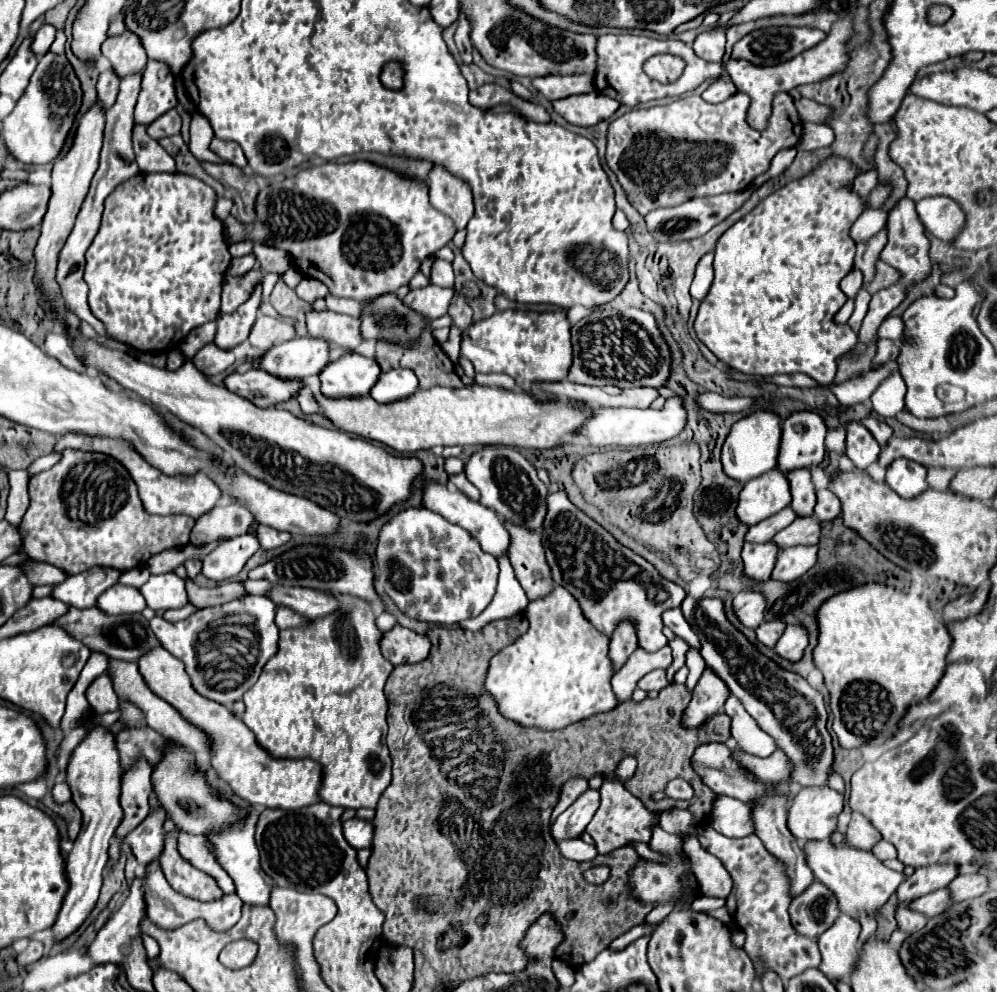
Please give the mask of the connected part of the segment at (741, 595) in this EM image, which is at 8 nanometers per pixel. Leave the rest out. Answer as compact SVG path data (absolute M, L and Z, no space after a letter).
M754 590L738 592L734 598L734 610L744 626L758 628L764 622L766 598L762 592L754 592Z

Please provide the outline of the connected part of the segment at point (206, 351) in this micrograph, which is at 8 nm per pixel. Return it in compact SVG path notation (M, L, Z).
M208 344L198 354L192 356L192 364L200 372L204 372L208 376L214 376L214 374L224 372L228 366L234 364L234 354L220 350L216 344Z

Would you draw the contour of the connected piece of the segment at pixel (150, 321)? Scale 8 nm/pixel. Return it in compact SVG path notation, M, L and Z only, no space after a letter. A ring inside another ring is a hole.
M140 174L140 176L132 178L128 184L120 184L120 188L116 192L112 192L112 196L108 196L104 216L102 216L102 226L100 226L94 242L86 250L84 280L90 288L88 302L90 302L92 314L104 322L108 334L114 336L118 342L124 342L140 352L162 352L162 350L178 346L192 328L198 328L218 316L220 288L222 288L222 280L230 266L232 256L228 252L228 244L224 238L224 226L214 216L214 202L216 202L216 192L212 188L208 188L202 180L196 180L194 176L182 176L182 174Z

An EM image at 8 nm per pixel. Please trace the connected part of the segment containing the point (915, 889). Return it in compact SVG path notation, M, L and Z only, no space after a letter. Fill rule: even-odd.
M932 864L916 868L910 878L906 878L898 886L898 900L916 900L928 892L934 892L938 888L946 888L954 878L958 876L956 864Z

